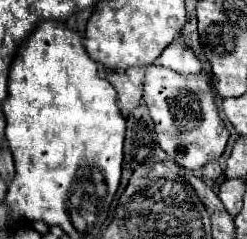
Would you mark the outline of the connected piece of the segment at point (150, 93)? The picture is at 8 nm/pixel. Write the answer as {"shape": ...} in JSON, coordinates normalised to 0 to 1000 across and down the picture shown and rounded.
{"shape":[[[615,268],[583,318],[583,427],[623,502],[648,619],[737,703],[802,711],[842,669],[883,669],[923,594],[923,536],[891,494],[874,402],[858,385],[842,301],[818,293],[785,326],[753,326],[704,293]]]}

